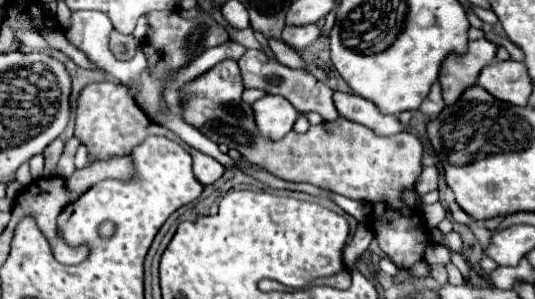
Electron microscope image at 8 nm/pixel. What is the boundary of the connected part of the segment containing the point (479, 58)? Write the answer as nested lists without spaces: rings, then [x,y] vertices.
[[[485,38],[467,44],[465,54],[449,54],[439,70],[439,84],[443,88],[445,104],[455,104],[463,88],[475,84],[479,72],[495,60],[497,46]]]

